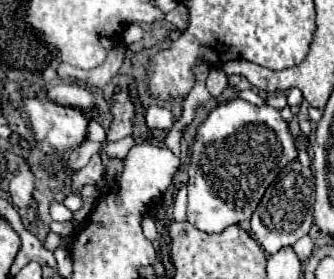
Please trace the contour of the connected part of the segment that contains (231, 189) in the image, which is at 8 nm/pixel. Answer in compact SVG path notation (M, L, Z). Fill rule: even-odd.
M243 98L217 104L195 134L189 164L187 220L209 234L249 220L267 186L277 178L281 168L293 160L297 160L295 140L279 110L269 106L259 108Z

